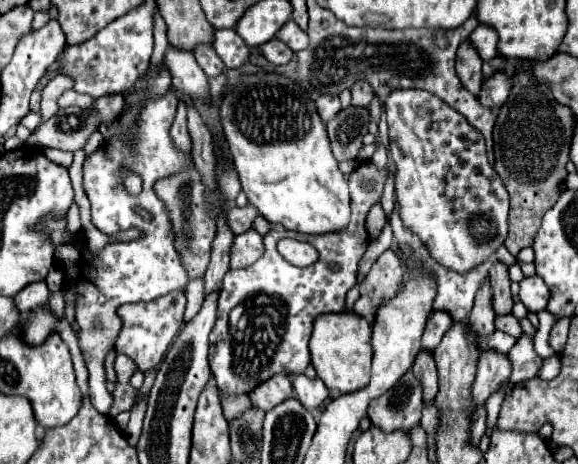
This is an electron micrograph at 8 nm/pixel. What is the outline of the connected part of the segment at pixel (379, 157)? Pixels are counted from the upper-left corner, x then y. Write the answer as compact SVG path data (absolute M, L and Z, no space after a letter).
M378 142L377 151L373 154L371 161L378 169L382 169L387 166L387 149L381 142Z

